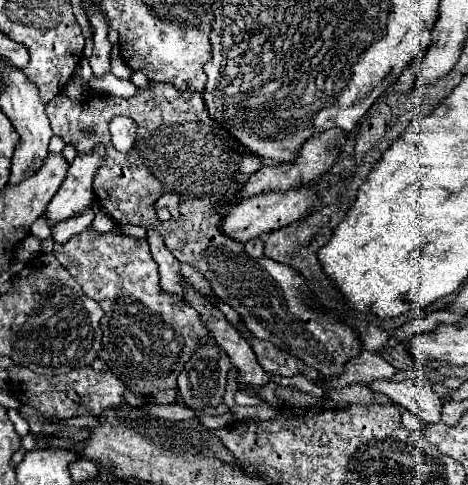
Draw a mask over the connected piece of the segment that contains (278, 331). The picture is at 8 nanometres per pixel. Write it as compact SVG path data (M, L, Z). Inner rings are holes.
M150 82L146 88L138 88L132 98L118 98L108 94L92 94L86 92L80 102L74 102L66 94L54 96L46 104L46 116L52 122L54 136L60 136L66 144L74 146L76 152L90 154L94 150L94 144L106 146L106 156L102 158L96 174L94 174L94 196L102 208L108 210L108 214L114 218L116 224L134 224L142 226L146 230L156 230L162 234L166 248L180 260L192 264L196 270L200 270L212 284L216 296L232 306L242 320L246 322L246 328L262 340L270 340L274 346L282 348L284 352L300 358L306 366L316 368L320 374L334 376L344 372L344 364L352 358L356 358L362 352L362 342L358 334L344 326L342 322L336 322L332 316L320 314L306 306L308 284L300 274L294 274L294 270L286 264L274 262L270 258L250 258L244 252L244 244L238 244L236 240L230 240L228 236L222 236L218 232L218 224L222 216L214 216L214 204L226 204L242 184L262 166L262 160L258 156L246 156L234 138L226 136L224 128L218 128L214 120L210 120L206 106L202 106L202 94L200 92L182 92L174 88L172 84L160 84ZM114 116L128 116L136 122L136 142L128 152L118 152L110 142L110 130L108 124ZM92 128L94 134L86 134L84 130ZM174 192L180 198L180 216L172 218L168 222L162 222L156 218L156 200L162 194Z

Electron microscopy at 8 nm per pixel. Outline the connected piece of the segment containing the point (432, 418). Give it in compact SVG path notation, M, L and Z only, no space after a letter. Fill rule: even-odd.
M408 378L402 382L392 380L374 380L366 384L370 390L386 394L394 402L402 404L404 408L412 410L422 422L436 424L440 422L440 410L442 410L442 398L434 392L432 384L424 378Z

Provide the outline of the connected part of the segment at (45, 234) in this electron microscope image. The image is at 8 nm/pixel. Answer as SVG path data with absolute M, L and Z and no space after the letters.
M40 216L40 218L32 224L30 234L32 234L34 238L38 238L38 240L46 240L46 238L50 238L50 224L48 224L46 216Z

